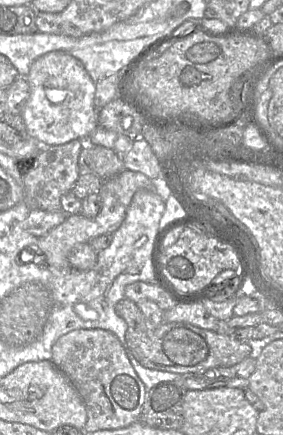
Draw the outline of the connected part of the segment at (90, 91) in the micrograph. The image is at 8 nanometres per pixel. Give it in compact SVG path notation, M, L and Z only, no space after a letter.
M52 51L37 58L25 77L30 86L30 96L21 116L26 125L27 136L42 147L68 143L74 139L85 142L98 126L98 111L94 106L96 82L91 78L83 64L63 51Z

